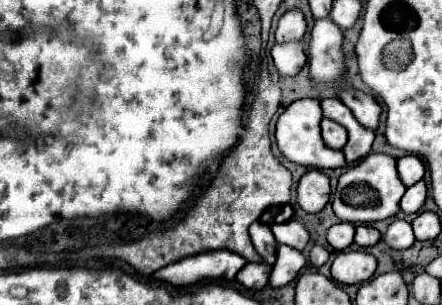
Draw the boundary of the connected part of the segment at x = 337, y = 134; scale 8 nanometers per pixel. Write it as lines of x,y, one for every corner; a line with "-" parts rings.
323,118
321,120
321,130
323,130
323,140
329,148
343,150
343,146
347,144
347,130
341,124
337,124
329,118

